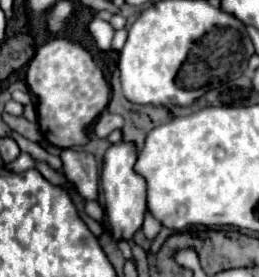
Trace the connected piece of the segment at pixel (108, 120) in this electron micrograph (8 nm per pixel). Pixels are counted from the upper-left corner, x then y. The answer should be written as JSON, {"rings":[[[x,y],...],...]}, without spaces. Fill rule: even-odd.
{"rings":[[[105,110],[105,112],[97,118],[97,122],[95,122],[95,126],[93,126],[93,132],[95,132],[95,136],[99,136],[99,138],[107,138],[113,130],[117,130],[117,128],[121,128],[121,126],[123,126],[123,118]]]}

